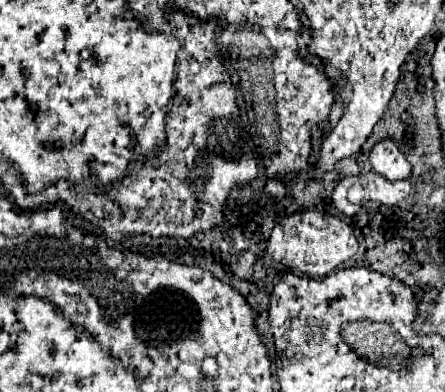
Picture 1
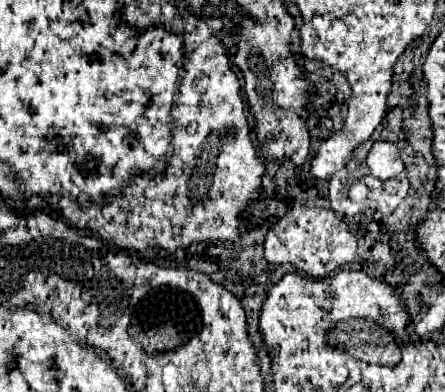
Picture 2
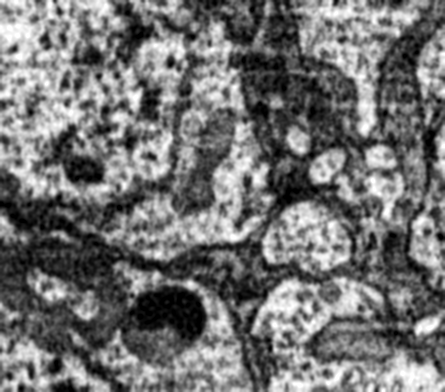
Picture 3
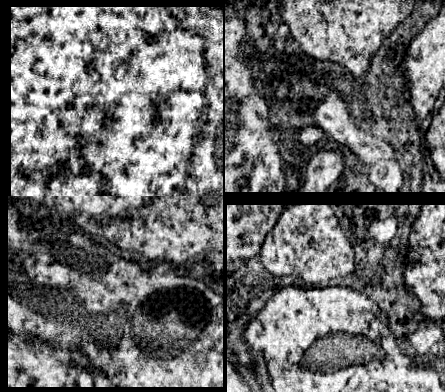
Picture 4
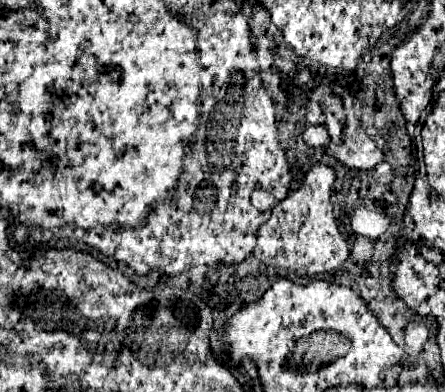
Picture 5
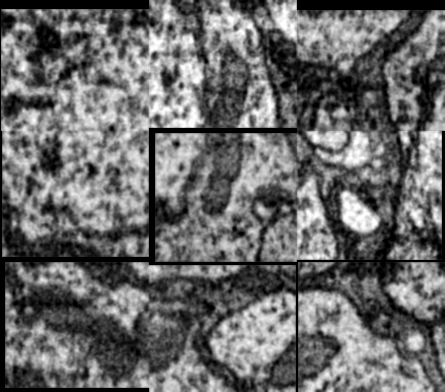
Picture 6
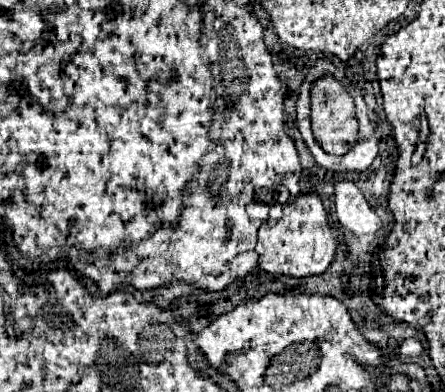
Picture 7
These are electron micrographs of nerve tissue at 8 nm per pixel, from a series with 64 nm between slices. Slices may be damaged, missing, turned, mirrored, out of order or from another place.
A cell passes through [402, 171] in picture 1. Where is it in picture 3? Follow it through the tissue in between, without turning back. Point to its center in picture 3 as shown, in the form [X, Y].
[379, 156]

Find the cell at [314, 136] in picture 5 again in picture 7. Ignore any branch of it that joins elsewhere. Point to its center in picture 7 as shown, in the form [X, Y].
[334, 123]

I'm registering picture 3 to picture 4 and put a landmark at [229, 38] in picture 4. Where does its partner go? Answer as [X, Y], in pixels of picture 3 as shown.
[227, 43]

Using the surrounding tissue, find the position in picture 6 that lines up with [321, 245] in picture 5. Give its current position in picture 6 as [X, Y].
[317, 243]

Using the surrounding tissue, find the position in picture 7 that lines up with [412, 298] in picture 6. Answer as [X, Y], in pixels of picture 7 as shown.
[411, 299]

